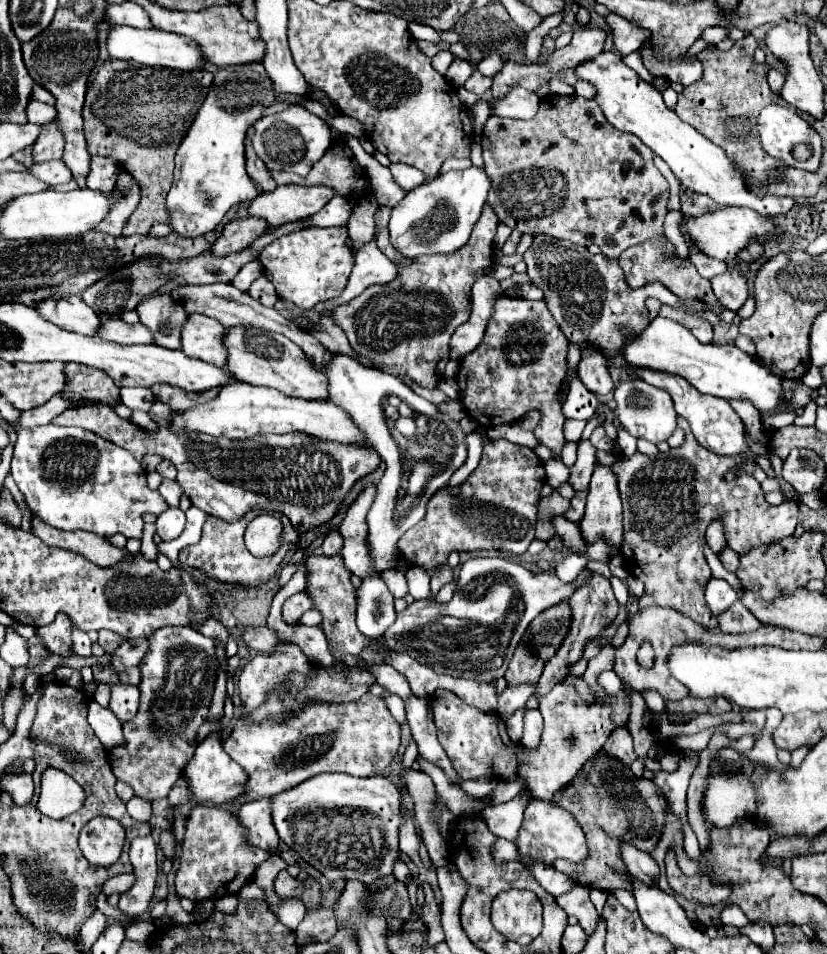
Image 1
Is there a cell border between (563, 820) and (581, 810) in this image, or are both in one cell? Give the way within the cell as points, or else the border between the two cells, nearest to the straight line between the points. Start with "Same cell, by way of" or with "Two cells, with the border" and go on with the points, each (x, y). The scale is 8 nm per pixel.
Two cells, with the border (552, 866), (560, 858), (568, 862), (580, 863), (588, 855), (584, 831), (579, 823), (577, 823), (575, 817), (566, 809), (563, 809), (558, 802)

